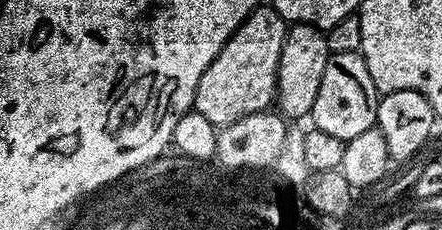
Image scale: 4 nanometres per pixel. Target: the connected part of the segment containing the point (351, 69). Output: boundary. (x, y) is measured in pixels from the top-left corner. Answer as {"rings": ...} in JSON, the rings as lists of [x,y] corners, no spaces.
{"rings":[[[332,53],[325,63],[321,87],[317,91],[317,99],[313,99],[309,117],[315,120],[312,121],[314,128],[337,135],[337,139],[346,143],[376,126],[375,112],[380,96],[379,88],[373,83],[373,75],[369,75],[369,67],[365,67],[362,53]]]}

